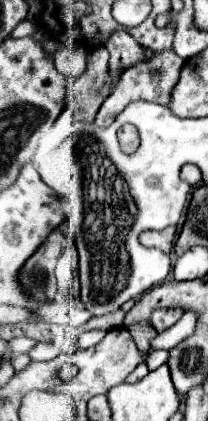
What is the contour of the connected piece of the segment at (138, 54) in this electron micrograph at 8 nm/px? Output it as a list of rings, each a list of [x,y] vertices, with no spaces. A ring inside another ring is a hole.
[[[124,29],[114,31],[106,39],[104,47],[110,51],[110,73],[114,77],[118,77],[132,63],[138,63],[138,61],[142,61],[146,57],[142,47]]]

